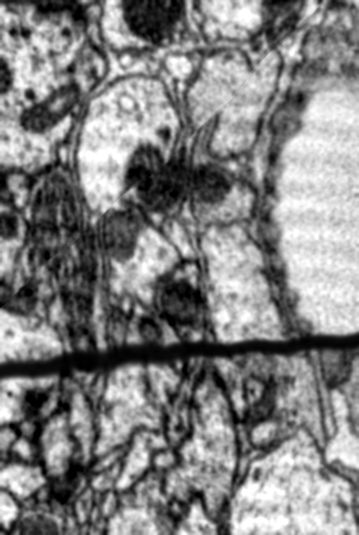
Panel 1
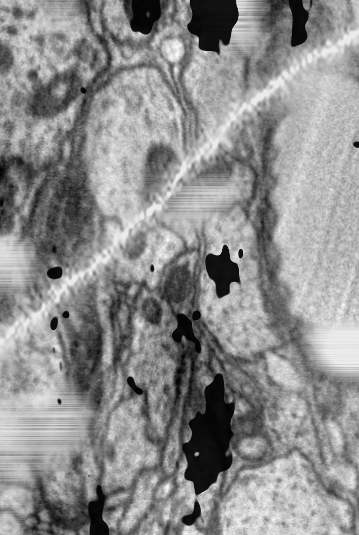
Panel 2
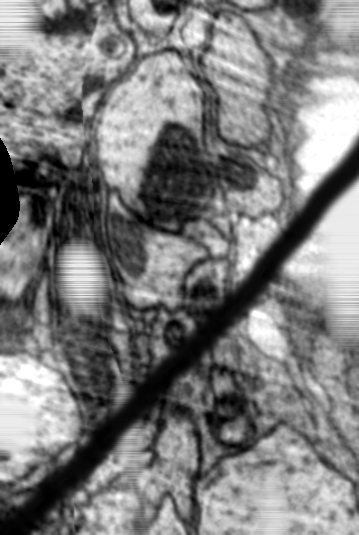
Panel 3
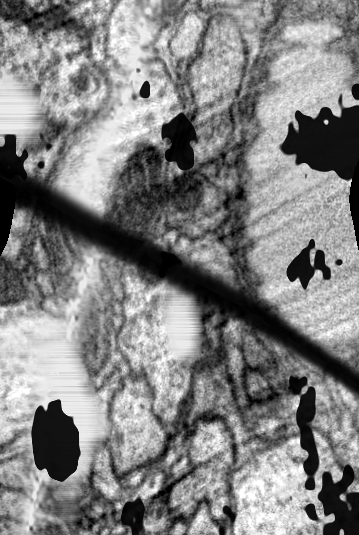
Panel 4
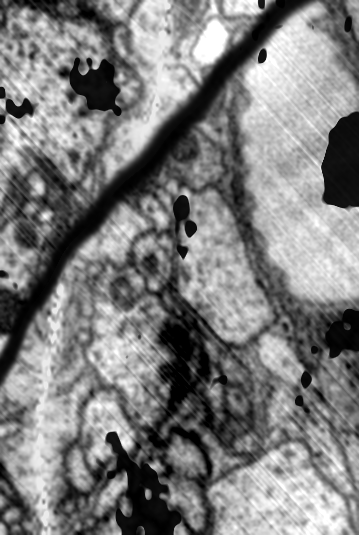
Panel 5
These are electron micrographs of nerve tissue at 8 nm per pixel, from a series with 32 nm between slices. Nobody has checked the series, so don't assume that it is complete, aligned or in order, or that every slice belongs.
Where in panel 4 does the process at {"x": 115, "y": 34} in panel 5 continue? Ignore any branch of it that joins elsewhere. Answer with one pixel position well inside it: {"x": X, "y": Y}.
{"x": 98, "y": 49}

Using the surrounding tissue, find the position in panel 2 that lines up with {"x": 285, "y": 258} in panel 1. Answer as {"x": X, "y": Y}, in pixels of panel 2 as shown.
{"x": 279, "y": 245}

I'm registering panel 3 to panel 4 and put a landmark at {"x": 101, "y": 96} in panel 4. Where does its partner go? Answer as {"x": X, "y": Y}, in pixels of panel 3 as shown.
{"x": 130, "y": 55}

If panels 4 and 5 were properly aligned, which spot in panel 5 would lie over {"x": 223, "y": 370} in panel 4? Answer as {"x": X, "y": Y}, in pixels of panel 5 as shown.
{"x": 202, "y": 385}

